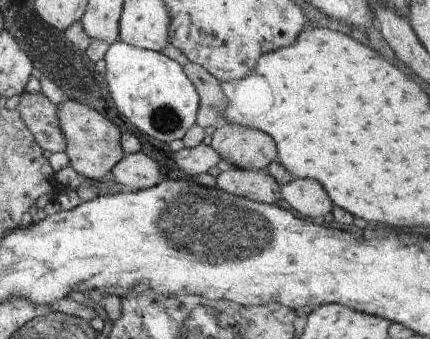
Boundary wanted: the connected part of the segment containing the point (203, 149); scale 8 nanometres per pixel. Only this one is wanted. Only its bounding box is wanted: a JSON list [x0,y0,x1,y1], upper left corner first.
[176,143,221,177]

